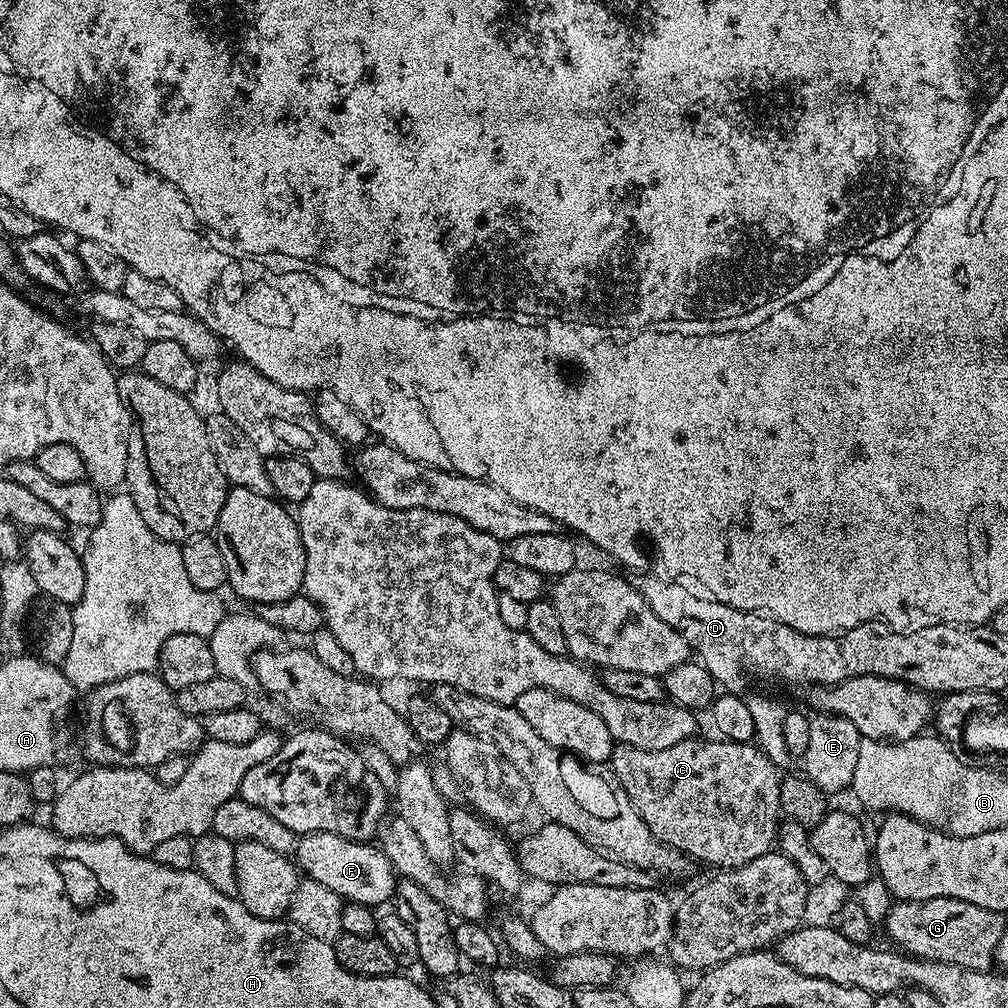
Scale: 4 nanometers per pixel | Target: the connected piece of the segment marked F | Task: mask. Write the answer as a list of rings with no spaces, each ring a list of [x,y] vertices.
[[[305,832],[296,841],[294,860],[307,879],[322,882],[322,886],[334,890],[341,900],[377,906],[393,899],[398,880],[383,850],[372,846],[368,842],[342,838],[329,832]]]

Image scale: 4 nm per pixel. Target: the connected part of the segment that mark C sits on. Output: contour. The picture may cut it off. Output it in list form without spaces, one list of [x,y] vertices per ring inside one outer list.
[[[693,738],[666,750],[642,750],[629,744],[616,744],[610,761],[611,775],[626,790],[634,810],[650,826],[650,834],[663,844],[674,846],[693,861],[713,864],[716,870],[741,868],[746,862],[773,851],[778,840],[781,773],[755,743],[723,738]]]

